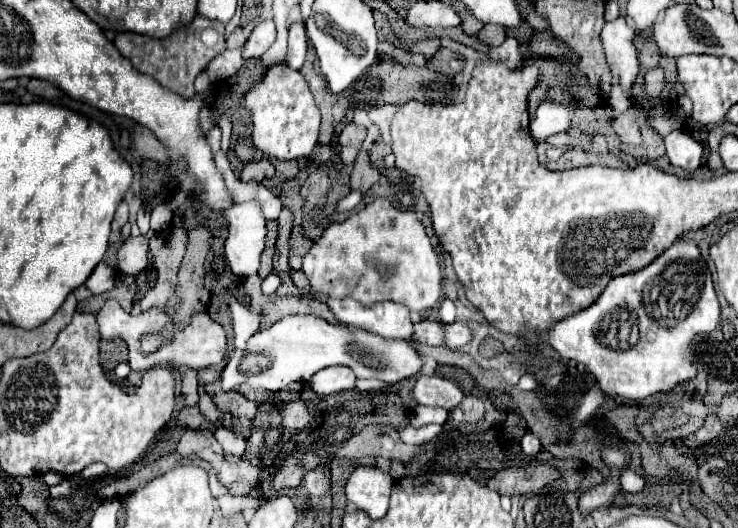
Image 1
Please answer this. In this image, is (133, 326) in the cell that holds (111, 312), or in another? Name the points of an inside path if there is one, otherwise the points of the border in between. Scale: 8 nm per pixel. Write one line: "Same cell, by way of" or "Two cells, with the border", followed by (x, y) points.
Same cell, by way of (118, 327)

